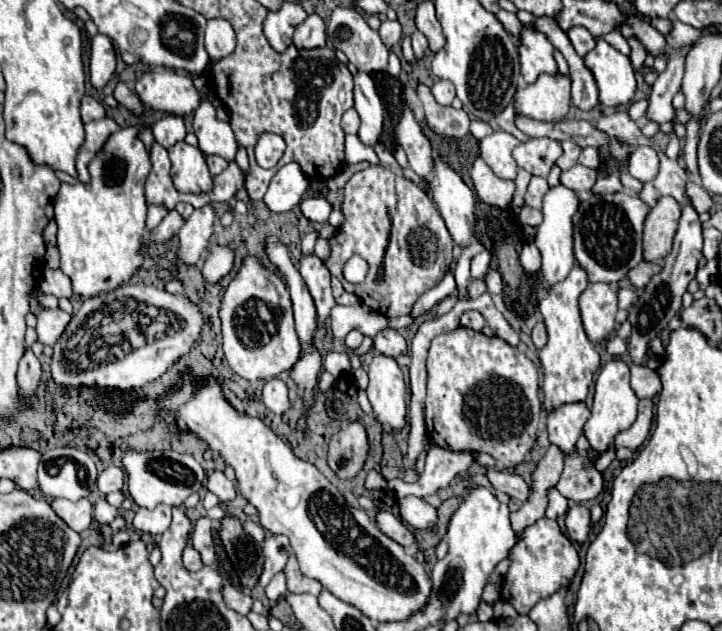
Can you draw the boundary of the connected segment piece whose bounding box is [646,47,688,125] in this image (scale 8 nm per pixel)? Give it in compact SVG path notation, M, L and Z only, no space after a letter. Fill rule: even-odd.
M688 47L682 49L672 49L670 51L670 61L666 71L660 73L658 81L652 85L652 93L648 99L648 109L646 109L646 119L666 123L674 119L674 107L672 107L672 97L676 91L680 91L682 75L684 75L684 55L688 53Z

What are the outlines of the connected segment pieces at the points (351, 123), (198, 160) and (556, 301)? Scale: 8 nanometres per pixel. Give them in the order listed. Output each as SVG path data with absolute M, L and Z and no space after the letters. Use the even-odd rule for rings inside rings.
M348 109L348 111L344 113L344 117L342 117L342 129L344 129L346 133L356 133L358 127L360 127L360 117L358 117L358 113L356 113L354 109Z
M178 141L172 147L172 181L180 193L210 193L212 177L198 147Z
M574 267L570 271L570 279L564 279L564 283L552 287L552 291L548 291L548 295L540 301L540 313L544 317L546 331L548 331L548 343L540 349L542 411L546 413L554 411L564 403L584 401L588 387L594 379L594 373L600 367L600 355L594 349L594 343L586 337L580 321L578 297L586 289L586 285L588 281L584 271L580 271L580 267Z

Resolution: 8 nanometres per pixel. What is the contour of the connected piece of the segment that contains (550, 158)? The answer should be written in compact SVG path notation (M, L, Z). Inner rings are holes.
M530 137L514 149L514 159L518 167L530 171L532 175L548 177L552 165L562 155L562 147L558 141L548 137Z

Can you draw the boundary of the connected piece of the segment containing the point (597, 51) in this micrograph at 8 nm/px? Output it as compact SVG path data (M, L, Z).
M600 39L596 47L584 57L584 63L596 79L602 105L616 107L630 103L636 91L636 77L626 55Z

